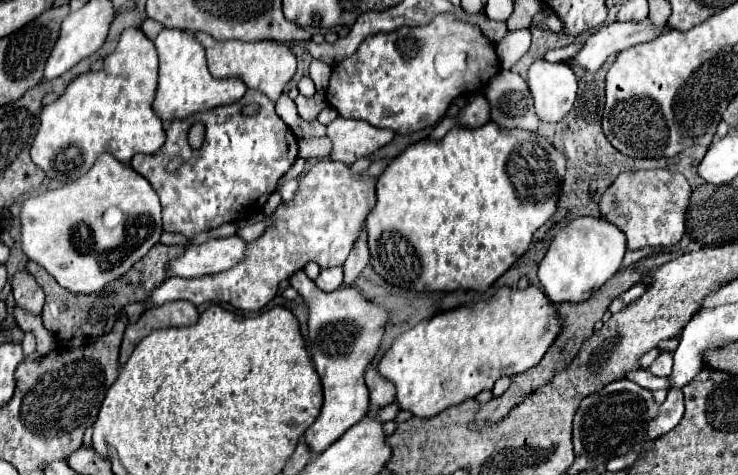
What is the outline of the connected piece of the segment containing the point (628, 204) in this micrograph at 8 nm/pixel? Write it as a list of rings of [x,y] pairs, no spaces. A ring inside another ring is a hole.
[[[669,169],[625,171],[601,197],[601,217],[619,227],[627,237],[629,249],[643,247],[671,247],[677,245],[685,233],[685,213],[691,197],[691,185],[683,173]]]

